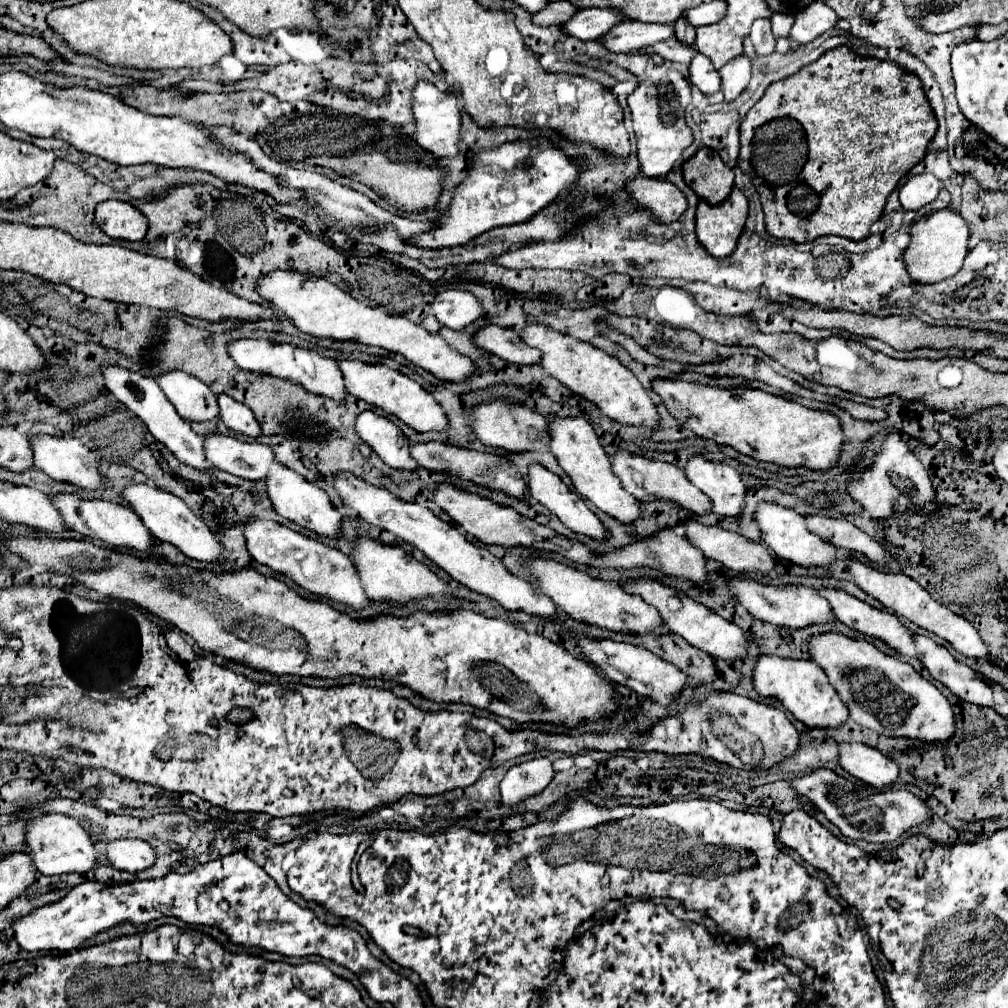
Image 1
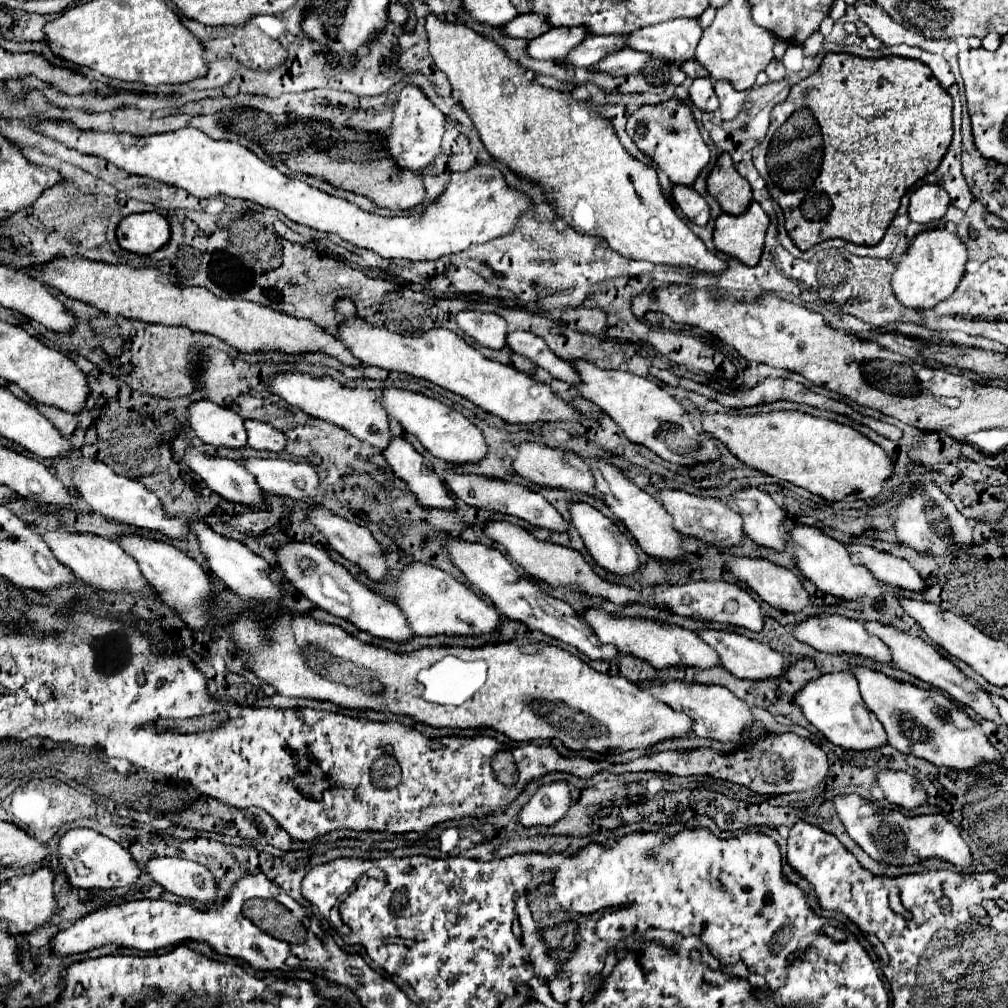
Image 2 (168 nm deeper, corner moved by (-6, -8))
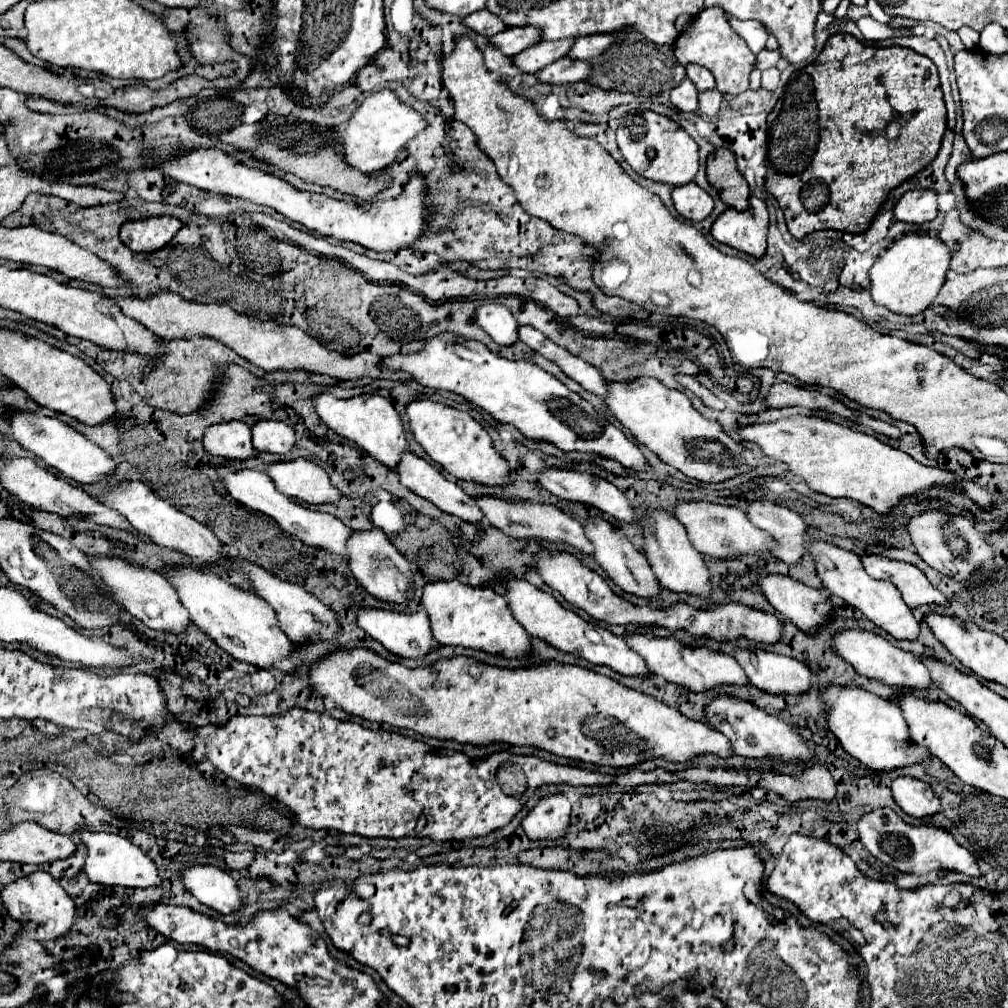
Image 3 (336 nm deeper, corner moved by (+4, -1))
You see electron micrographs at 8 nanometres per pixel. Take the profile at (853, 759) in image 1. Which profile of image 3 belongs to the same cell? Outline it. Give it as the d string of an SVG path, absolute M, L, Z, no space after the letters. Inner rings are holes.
M898 777L892 781L892 795L898 807L916 819L932 817L942 811L940 799L934 795L932 787L914 777Z

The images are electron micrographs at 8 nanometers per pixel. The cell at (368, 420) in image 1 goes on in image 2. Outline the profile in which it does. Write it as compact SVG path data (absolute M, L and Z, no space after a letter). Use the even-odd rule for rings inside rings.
M392 436L382 456L394 470L398 478L402 478L420 504L428 508L454 508L454 498L448 498L442 478L432 470L428 458L414 450L414 446L404 436Z

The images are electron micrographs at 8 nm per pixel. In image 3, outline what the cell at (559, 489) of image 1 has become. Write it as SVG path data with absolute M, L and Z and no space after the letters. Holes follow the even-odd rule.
M594 519L594 521L588 521L586 523L586 535L588 539L592 541L594 545L594 559L596 563L608 573L608 577L626 593L632 593L632 595L638 595L638 597L644 597L644 599L652 599L652 597L658 597L662 587L660 583L656 581L656 575L652 575L652 567L648 565L648 559L642 551L638 551L630 539L622 533L622 529L616 529L612 527L608 521L604 519Z

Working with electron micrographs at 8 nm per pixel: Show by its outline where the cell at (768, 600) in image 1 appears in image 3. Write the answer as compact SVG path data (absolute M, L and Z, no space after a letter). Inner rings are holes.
M844 631L834 637L836 653L846 659L860 675L868 679L876 679L888 687L908 687L908 689L932 689L936 687L926 665L912 653L904 653L902 649L894 647L880 635L872 631Z

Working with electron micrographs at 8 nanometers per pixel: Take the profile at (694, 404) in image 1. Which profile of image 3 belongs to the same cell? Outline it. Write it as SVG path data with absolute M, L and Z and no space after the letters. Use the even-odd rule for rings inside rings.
M798 415L780 419L776 423L748 425L738 431L738 437L742 441L756 443L772 461L788 463L790 471L804 477L810 489L830 497L850 497L862 505L872 507L880 515L890 513L904 497L918 495L934 485L962 489L984 511L992 511L996 501L988 489L974 481L958 479L948 469L926 467L904 451L894 449L872 435L852 431L850 427L842 427L820 417Z

